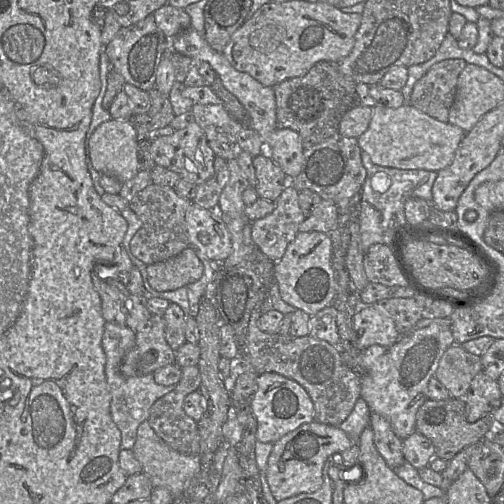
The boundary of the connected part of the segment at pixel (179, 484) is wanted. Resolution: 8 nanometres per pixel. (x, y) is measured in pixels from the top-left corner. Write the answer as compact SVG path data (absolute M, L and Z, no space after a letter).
M144 421L138 426L136 441L131 450L141 464L142 472L149 476L152 486L166 488L173 497L181 496L200 470L198 455L184 455L172 449L156 435L148 421Z

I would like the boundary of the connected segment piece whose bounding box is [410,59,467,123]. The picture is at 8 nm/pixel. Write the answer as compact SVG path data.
M447 59L434 64L415 83L410 105L441 122L449 122L458 78L466 65L462 59Z

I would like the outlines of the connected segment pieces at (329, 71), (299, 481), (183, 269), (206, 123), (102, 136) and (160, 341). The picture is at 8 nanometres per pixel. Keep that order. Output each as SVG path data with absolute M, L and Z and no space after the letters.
M319 62L304 76L281 82L273 87L277 127L296 131L304 149L339 134L339 124L344 114L362 105L356 85L350 77L340 72L335 63L330 62Z
M313 420L286 434L273 444L265 470L266 479L277 501L301 494L312 493L323 484L323 467L326 460L336 453L349 449L352 440L338 426Z
M188 247L166 261L147 265L150 286L159 292L174 291L199 280L203 265L193 248Z
M195 103L191 112L194 122L202 128L209 142L218 141L237 146L238 134L244 126L233 119L223 105Z
M111 119L89 138L88 156L93 168L121 183L139 172L137 132L129 119Z
M152 314L145 327L135 335L135 346L125 355L120 366L124 377L153 374L157 369L175 364L175 351L165 339L163 316Z

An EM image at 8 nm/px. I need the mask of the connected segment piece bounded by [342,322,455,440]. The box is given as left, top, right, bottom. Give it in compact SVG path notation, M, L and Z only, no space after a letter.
M432 322L402 335L388 347L372 345L363 351L358 351L353 346L342 347L342 358L349 368L358 373L360 397L366 401L371 413L386 418L396 436L404 440L416 431L416 414L428 399L428 382L435 376L441 357L453 344L455 341L450 325Z

